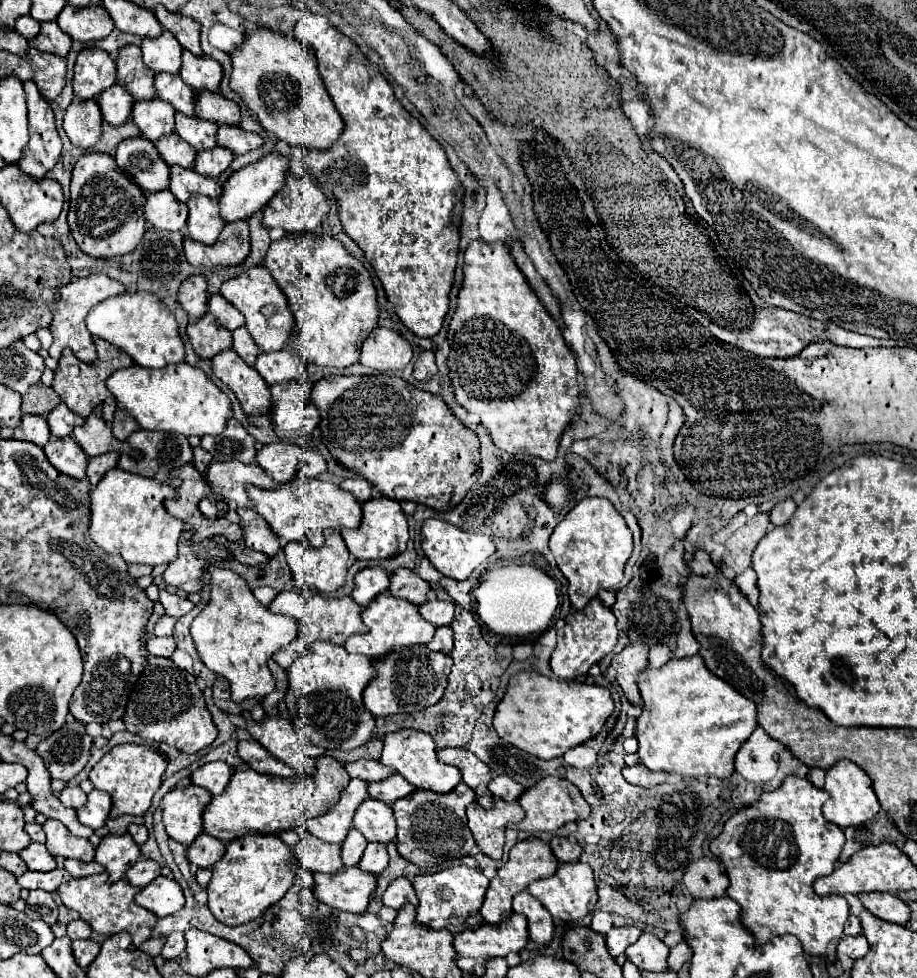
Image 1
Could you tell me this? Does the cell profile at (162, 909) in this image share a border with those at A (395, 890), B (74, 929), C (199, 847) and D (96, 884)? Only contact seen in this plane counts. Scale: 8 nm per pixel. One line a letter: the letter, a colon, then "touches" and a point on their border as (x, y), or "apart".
A: apart
B: apart
C: apart
D: touches (144, 907)

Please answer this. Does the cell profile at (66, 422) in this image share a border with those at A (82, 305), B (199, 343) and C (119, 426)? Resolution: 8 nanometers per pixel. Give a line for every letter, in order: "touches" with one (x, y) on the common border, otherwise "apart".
A: apart
B: apart
C: apart

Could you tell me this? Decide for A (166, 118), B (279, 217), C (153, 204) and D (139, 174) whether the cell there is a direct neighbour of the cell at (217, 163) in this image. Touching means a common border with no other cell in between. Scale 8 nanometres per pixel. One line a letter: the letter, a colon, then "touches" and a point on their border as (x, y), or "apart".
A: apart
B: apart
C: apart
D: apart

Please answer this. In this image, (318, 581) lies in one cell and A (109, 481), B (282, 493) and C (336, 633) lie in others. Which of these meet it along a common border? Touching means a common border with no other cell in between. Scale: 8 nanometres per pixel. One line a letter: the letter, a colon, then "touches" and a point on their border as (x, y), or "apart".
A: apart
B: touches (324, 537)
C: touches (320, 592)

